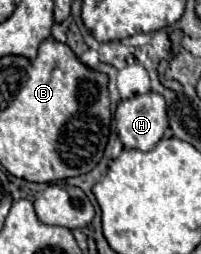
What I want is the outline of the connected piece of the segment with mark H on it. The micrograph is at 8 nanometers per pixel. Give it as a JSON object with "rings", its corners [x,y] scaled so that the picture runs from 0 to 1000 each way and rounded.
{"rings":[[[771,358],[622,390],[572,437],[572,476],[632,587],[741,594],[841,500],[821,390]]]}

